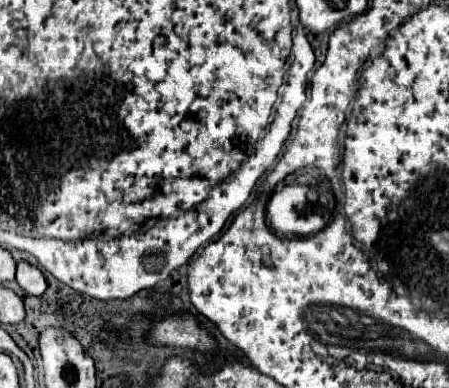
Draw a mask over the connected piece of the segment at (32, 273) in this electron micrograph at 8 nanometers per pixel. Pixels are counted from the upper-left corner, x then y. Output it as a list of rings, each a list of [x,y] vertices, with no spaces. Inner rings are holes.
[[[17,262],[17,284],[31,296],[41,296],[47,290],[47,282],[43,272],[29,264],[29,262]]]

